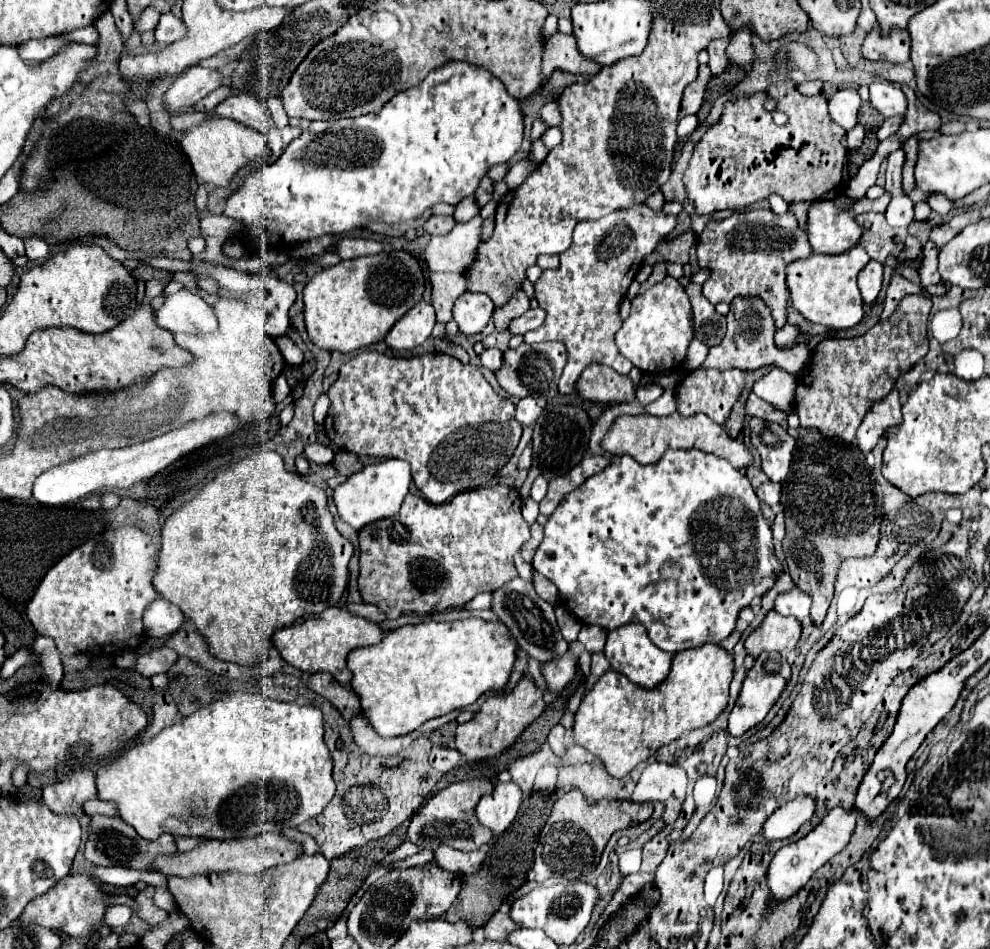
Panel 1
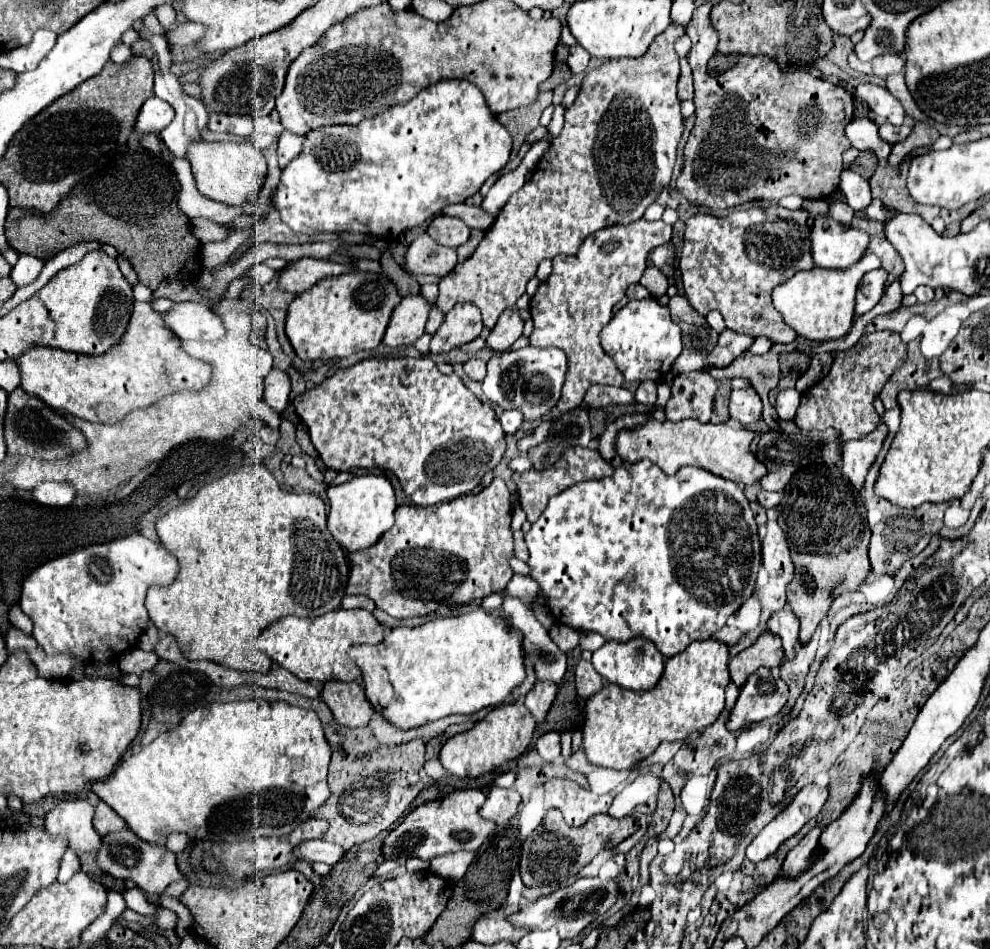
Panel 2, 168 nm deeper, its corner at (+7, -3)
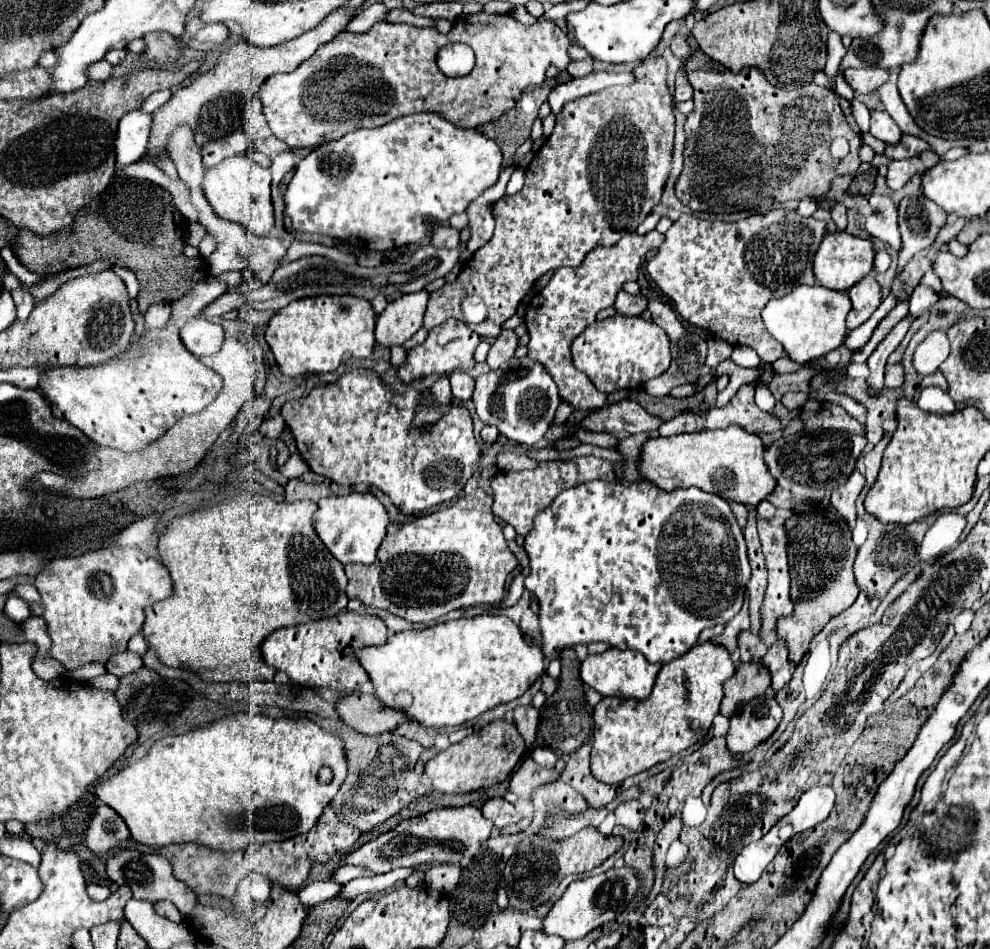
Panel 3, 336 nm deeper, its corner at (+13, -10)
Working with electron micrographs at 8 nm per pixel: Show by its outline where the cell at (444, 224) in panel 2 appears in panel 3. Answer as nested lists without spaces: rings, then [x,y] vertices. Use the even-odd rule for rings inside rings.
[[[439,225],[435,231],[433,231],[433,245],[435,247],[447,247],[447,249],[455,249],[459,247],[459,231],[453,229],[453,227],[445,227],[445,225]]]

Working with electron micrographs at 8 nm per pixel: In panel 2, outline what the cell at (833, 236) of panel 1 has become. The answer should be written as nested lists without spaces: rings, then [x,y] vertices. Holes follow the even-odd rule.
[[[817,216],[811,226],[811,254],[813,254],[815,266],[819,268],[849,268],[863,256],[863,252],[867,250],[867,244],[869,244],[867,232],[835,222],[829,216]]]

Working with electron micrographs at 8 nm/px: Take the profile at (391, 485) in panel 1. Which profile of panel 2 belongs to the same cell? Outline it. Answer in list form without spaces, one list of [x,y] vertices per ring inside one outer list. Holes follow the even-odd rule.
[[[377,474],[355,476],[345,484],[329,486],[327,496],[329,496],[327,526],[335,536],[335,540],[343,546],[343,550],[349,552],[365,550],[373,546],[379,540],[379,536],[393,526],[393,512],[397,508],[397,502],[395,502],[395,490],[385,476]]]

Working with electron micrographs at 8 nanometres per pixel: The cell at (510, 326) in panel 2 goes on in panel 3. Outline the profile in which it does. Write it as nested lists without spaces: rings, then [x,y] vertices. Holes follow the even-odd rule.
[[[501,331],[501,335],[491,345],[491,351],[487,355],[487,365],[491,369],[501,367],[503,363],[507,363],[507,359],[515,355],[515,349],[517,349],[517,335],[513,331]]]

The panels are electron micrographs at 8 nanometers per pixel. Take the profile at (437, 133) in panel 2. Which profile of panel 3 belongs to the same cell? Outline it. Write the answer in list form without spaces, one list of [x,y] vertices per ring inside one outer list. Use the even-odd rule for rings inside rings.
[[[415,113],[415,115],[399,117],[399,119],[383,125],[383,127],[359,129],[355,133],[347,133],[343,139],[323,143],[321,147],[311,151],[295,167],[295,175],[287,185],[285,213],[293,219],[293,227],[297,231],[309,231],[309,233],[319,233],[319,235],[329,235],[329,237],[335,237],[335,239],[341,239],[341,241],[351,241],[351,245],[365,247],[369,251],[387,251],[387,249],[395,249],[395,247],[411,245],[411,243],[421,243],[427,237],[427,233],[431,231],[433,225],[449,225],[451,215],[463,213],[473,199],[477,199],[485,189],[489,189],[491,185],[497,183],[499,171],[501,171],[501,149],[497,147],[495,141],[477,133],[475,129],[461,129],[461,127],[445,121],[443,117],[439,117],[435,113]]]

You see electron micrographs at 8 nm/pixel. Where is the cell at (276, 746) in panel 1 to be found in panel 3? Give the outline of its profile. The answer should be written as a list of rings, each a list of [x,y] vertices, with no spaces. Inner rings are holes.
[[[235,713],[203,729],[157,741],[149,755],[99,783],[95,793],[125,819],[131,837],[143,845],[165,847],[173,843],[199,843],[215,851],[239,851],[251,843],[285,841],[299,833],[307,833],[337,795],[345,777],[345,743],[333,733],[323,731],[311,719],[271,719],[265,715]],[[321,767],[331,767],[335,773],[331,782],[324,786],[317,781],[317,771]]]

